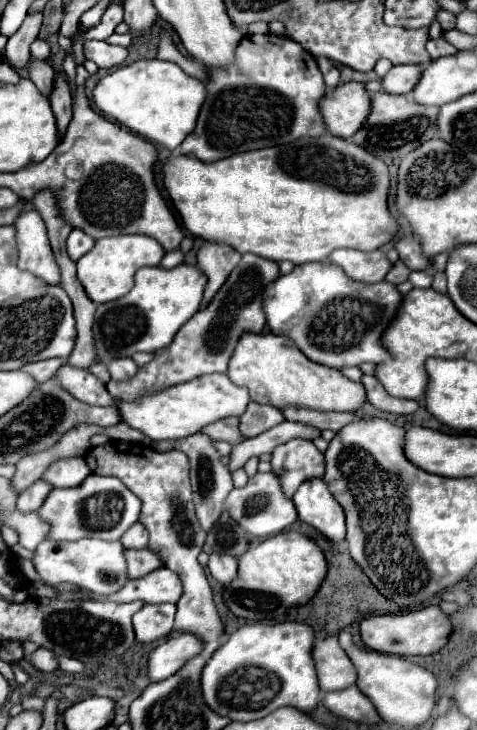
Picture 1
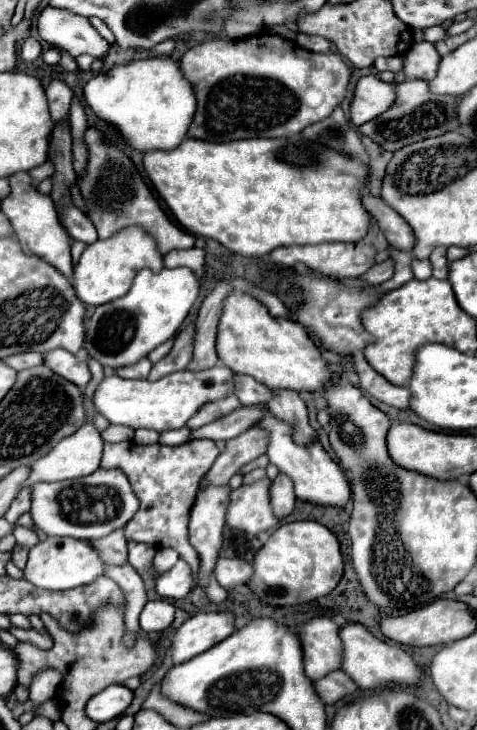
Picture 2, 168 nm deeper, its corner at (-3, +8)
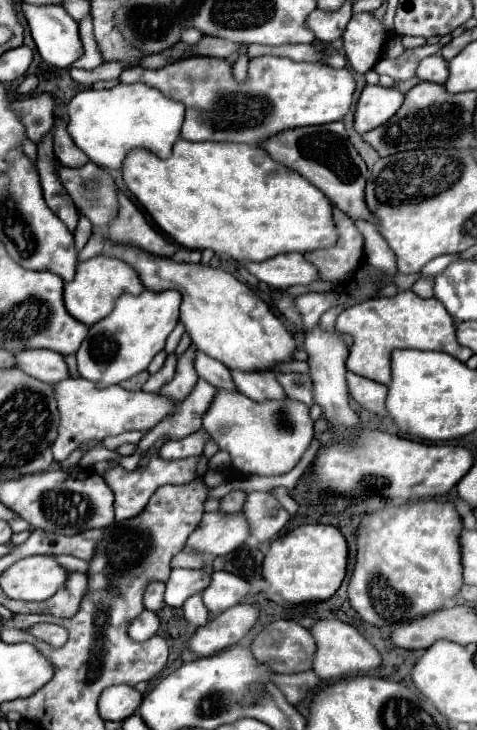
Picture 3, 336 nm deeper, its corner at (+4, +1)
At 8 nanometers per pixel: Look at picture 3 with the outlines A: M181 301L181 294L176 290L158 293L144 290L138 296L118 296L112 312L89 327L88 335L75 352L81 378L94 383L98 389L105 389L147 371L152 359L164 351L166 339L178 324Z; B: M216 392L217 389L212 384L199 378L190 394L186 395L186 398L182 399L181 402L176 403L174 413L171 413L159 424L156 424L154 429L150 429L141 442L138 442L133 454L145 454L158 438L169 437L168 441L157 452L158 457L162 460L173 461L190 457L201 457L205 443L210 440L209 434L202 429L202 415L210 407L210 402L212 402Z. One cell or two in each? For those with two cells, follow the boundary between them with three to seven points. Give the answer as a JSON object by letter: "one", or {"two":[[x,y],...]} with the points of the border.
{"A":"one","B":{"two":[[201,429],[184,437],[169,439]]}}

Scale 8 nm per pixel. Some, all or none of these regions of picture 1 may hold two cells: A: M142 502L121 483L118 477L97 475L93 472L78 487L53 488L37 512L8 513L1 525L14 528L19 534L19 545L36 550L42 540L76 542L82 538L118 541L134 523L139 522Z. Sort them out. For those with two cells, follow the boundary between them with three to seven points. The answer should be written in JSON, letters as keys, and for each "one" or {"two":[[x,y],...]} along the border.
{"A":{"two":[[37,512],[48,525],[45,539]]}}

